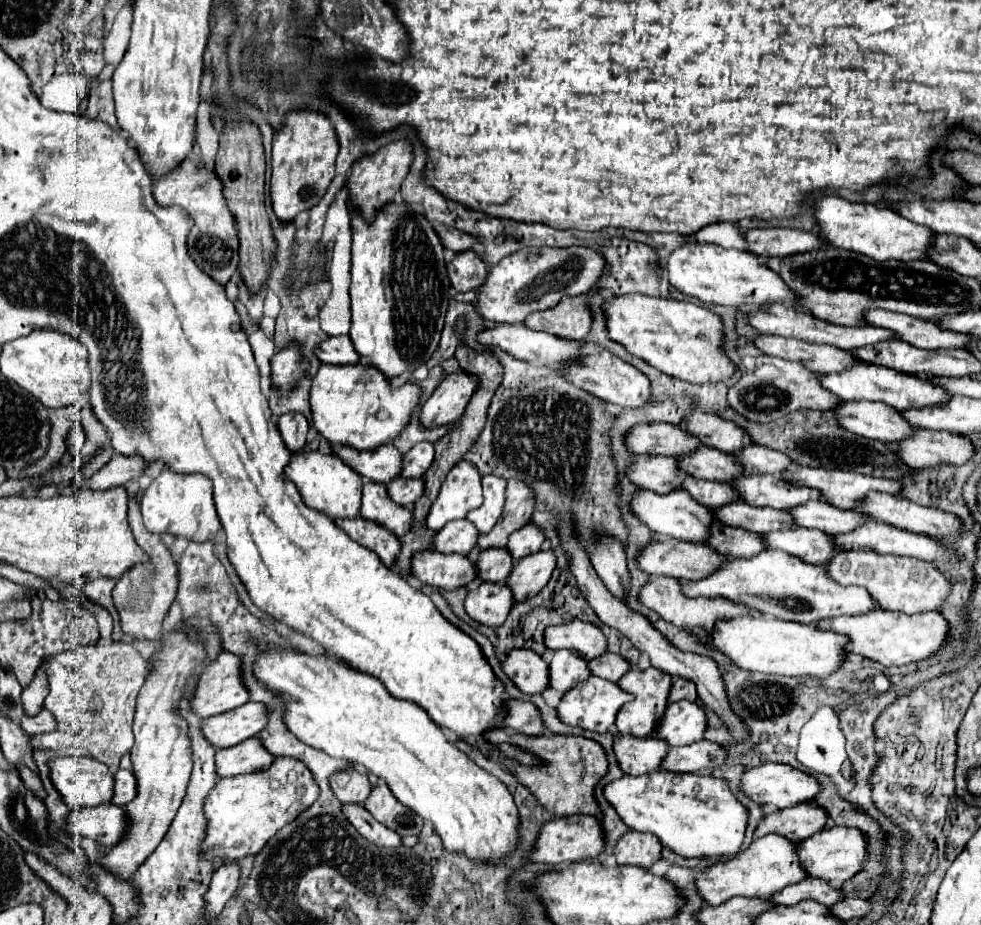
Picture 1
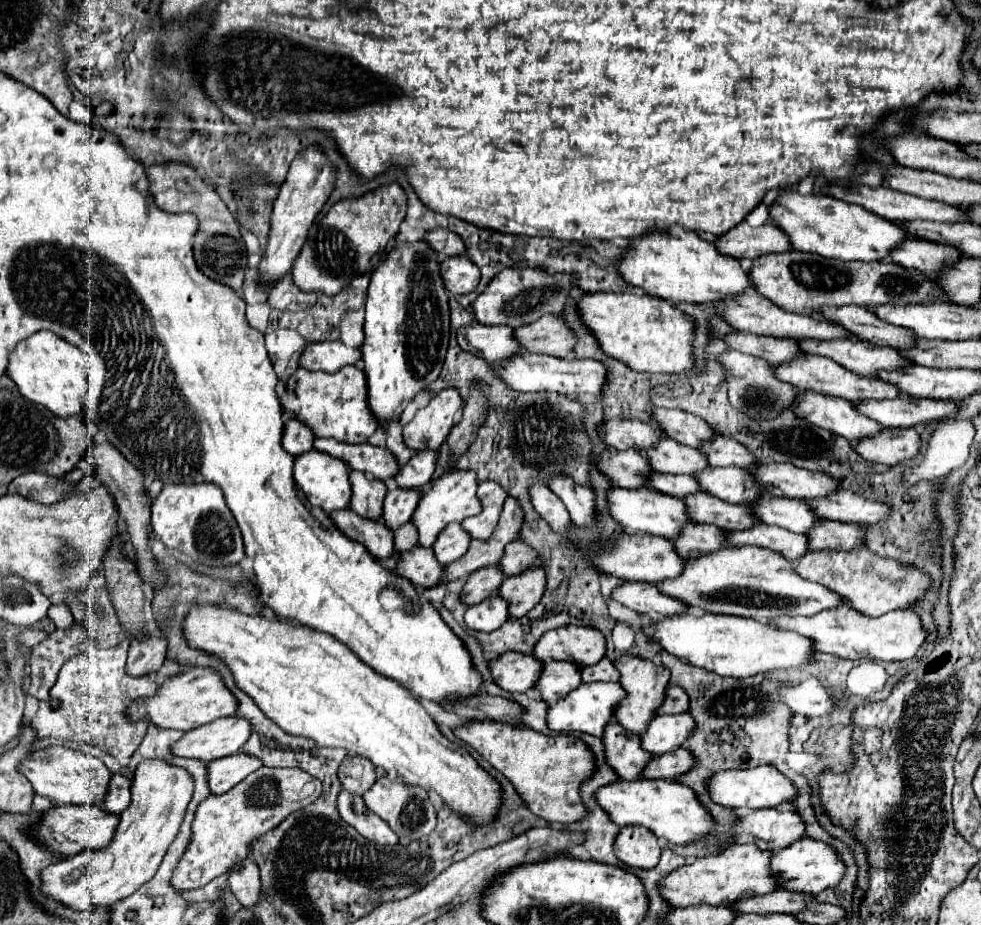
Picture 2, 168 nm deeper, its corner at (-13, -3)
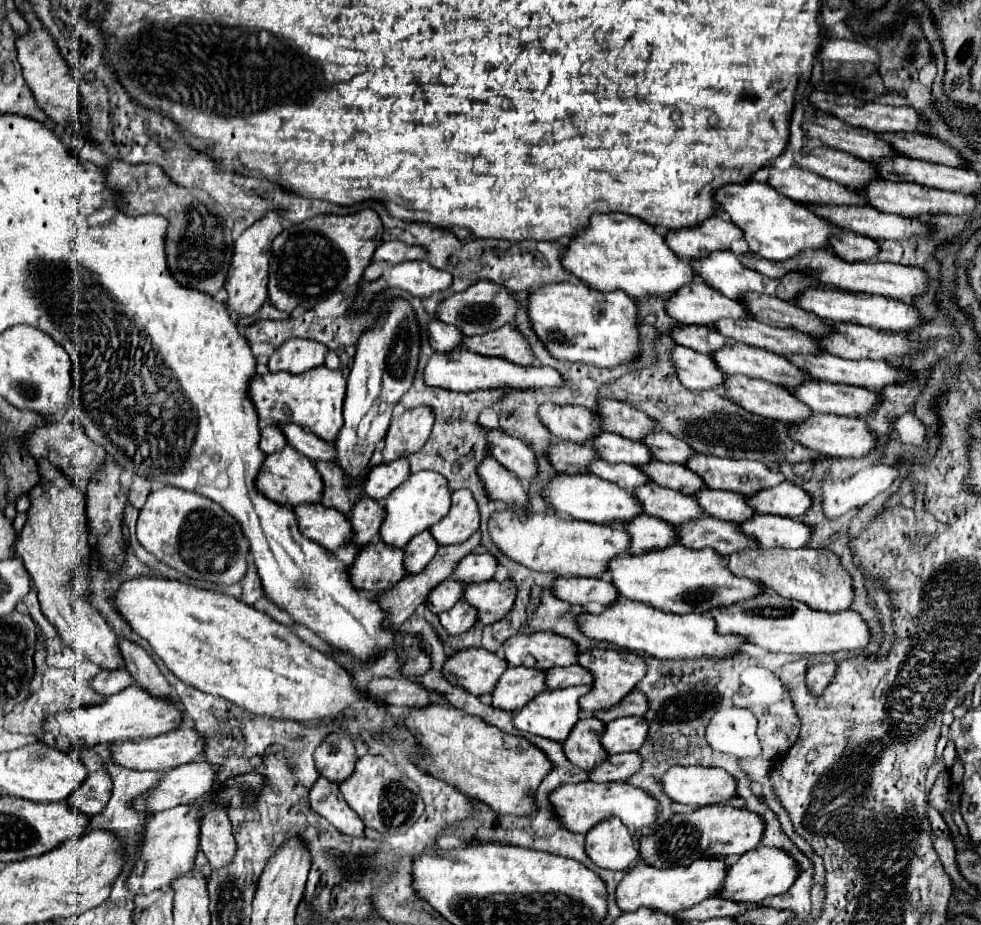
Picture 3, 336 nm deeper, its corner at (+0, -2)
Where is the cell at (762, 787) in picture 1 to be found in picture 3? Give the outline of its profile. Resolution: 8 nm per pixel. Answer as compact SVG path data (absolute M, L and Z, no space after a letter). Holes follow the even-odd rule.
M670 768L664 790L672 800L688 806L726 804L736 798L736 780L722 768Z

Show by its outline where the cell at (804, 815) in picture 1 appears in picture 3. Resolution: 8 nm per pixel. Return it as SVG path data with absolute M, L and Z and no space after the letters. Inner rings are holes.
M712 804L704 806L690 814L678 814L668 824L658 826L654 832L648 832L638 842L640 858L644 858L650 866L670 868L670 866L686 866L696 858L704 856L742 856L760 846L764 834L764 820L760 814L750 812L746 808L734 808L728 804Z

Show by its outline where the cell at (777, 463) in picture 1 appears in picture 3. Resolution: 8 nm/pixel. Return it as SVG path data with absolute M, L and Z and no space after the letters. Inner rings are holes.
M664 430L650 436L650 440L644 440L644 444L650 444L654 458L660 462L686 464L696 454L696 450L688 442L672 436L670 432L664 432Z

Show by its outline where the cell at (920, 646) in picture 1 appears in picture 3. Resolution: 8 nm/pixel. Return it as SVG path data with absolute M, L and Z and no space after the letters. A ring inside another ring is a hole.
M762 594L754 600L748 600L746 604L732 604L730 608L718 608L718 612L710 612L712 618L718 624L718 632L722 634L740 634L746 636L752 644L774 650L774 652L786 652L786 654L798 654L798 656L816 656L816 654L836 654L842 650L860 650L870 644L870 628L866 620L856 610L846 610L838 614L812 610L808 604L782 598L776 594Z

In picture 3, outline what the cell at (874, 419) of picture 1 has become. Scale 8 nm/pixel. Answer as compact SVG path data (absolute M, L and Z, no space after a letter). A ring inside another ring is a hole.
M728 374L724 386L726 394L742 408L766 416L770 420L800 424L812 416L812 410L804 402L800 402L788 388L782 388L778 384Z

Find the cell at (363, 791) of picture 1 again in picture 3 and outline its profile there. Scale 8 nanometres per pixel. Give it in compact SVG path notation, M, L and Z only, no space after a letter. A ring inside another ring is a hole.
M340 730L330 732L316 752L316 766L320 776L336 784L344 782L354 772L356 760L358 756L352 740Z

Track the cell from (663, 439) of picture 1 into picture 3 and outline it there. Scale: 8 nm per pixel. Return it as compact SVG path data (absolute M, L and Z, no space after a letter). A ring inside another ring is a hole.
M546 402L540 406L538 416L558 440L592 444L602 434L602 416L582 406L554 406Z

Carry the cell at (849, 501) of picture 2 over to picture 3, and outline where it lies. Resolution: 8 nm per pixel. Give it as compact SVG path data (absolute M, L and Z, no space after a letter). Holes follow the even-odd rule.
M782 482L766 492L758 492L758 496L748 498L748 502L758 512L778 514L794 520L800 520L812 508L810 494L792 482Z

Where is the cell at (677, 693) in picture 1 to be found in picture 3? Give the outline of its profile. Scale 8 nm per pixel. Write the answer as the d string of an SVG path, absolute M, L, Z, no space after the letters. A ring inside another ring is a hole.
M640 690L630 692L626 698L622 698L622 702L610 710L602 710L602 712L594 712L596 718L600 718L602 722L610 722L616 720L620 716L644 716L648 710L648 698L642 696Z

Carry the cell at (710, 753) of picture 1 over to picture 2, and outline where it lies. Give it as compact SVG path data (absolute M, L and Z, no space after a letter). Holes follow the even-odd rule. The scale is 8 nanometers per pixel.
M679 747L665 755L651 755L651 761L647 761L647 769L643 769L643 777L645 779L675 779L677 775L689 771L693 763L695 759L691 757L691 753Z

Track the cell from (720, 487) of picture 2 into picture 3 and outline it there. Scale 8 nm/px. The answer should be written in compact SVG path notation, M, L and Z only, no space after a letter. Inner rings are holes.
M654 460L654 464L650 464L650 468L642 468L642 470L646 470L650 480L654 480L656 484L674 488L686 496L694 496L696 492L706 488L702 478L696 472L692 472L690 468L686 468L684 464L666 464L666 462Z

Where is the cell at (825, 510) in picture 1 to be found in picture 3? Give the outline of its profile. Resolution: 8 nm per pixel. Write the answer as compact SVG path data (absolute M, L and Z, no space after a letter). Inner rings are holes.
M704 488L702 492L698 492L696 500L702 504L704 512L708 512L714 518L728 520L728 522L742 524L742 520L750 520L756 514L756 510L748 504L746 496L736 494L736 492L728 492L728 490ZM716 514L726 514L726 516L716 516Z

